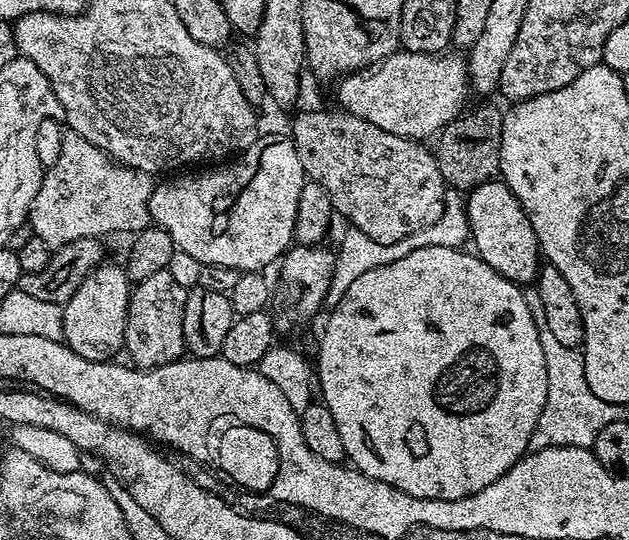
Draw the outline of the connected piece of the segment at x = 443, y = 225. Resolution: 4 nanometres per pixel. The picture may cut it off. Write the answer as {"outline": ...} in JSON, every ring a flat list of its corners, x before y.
{"outline":[[456,191,445,192,444,210,438,219,438,223,428,225,422,231,418,231,398,243,378,243,374,239,370,239,370,235,366,235,357,229,348,227,345,230,344,238,340,241,340,249,338,248,335,252,336,266,334,267,332,282,328,288,327,304,329,306,337,305,344,297,346,287,350,287,350,283,354,283,354,279,359,279,362,276,362,271,370,271,370,267,382,267,386,263,394,263,394,259,402,259,402,255,410,255,410,251,431,245,459,249,465,244,463,241,467,242,470,237,466,201]]}

